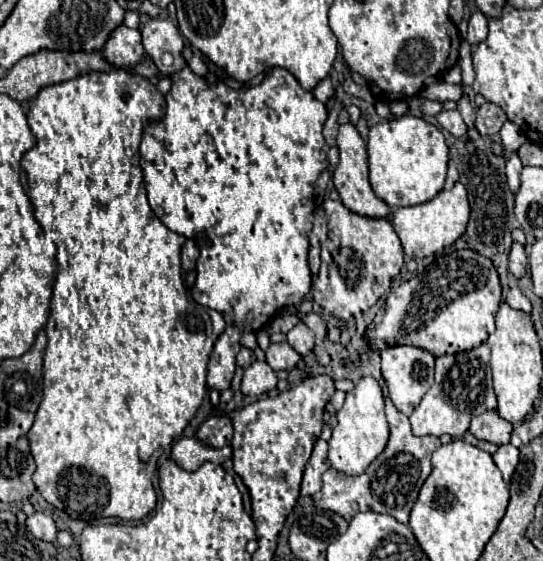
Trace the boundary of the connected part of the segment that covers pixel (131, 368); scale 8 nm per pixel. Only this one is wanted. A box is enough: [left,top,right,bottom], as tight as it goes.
[21,70,225,522]

